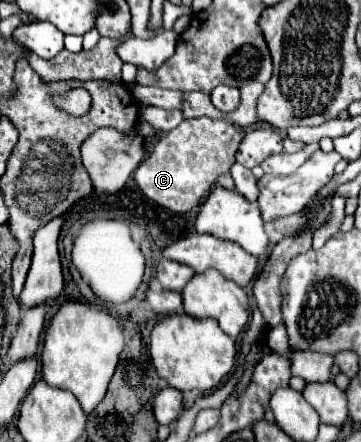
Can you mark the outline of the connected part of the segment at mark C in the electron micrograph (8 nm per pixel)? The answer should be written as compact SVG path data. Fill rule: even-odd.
M209 117L185 119L173 131L159 135L149 155L137 167L135 181L157 205L173 213L189 213L217 185L217 179L229 173L243 135L243 129L227 121L215 121Z

